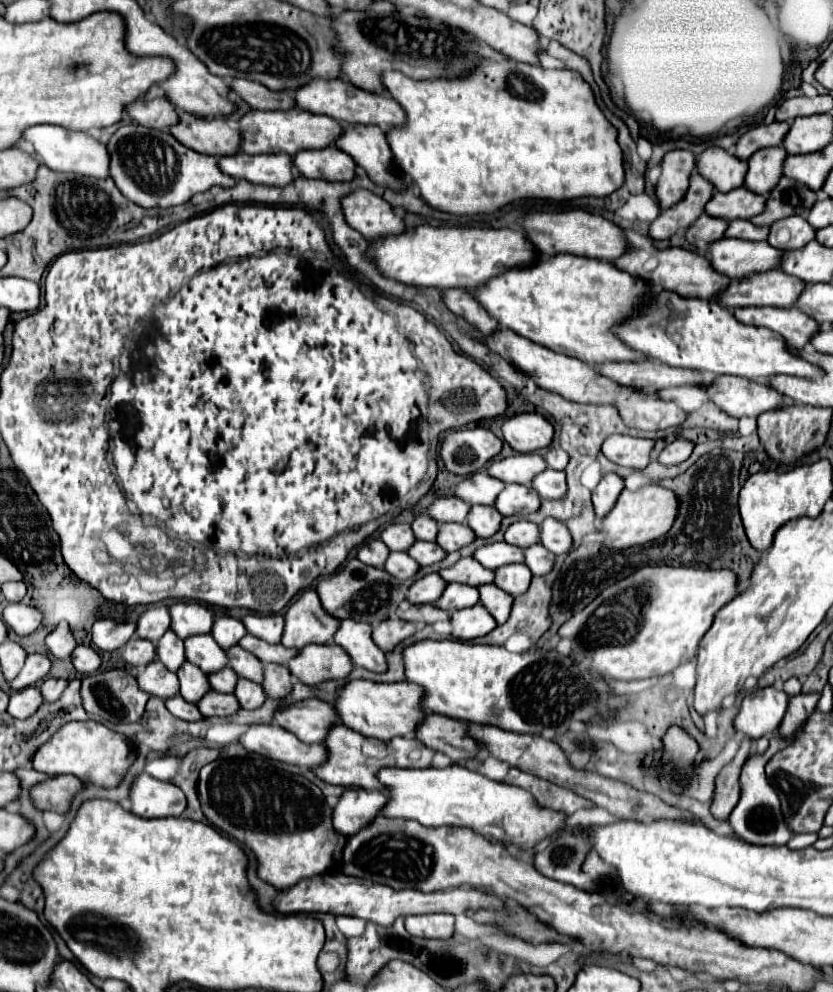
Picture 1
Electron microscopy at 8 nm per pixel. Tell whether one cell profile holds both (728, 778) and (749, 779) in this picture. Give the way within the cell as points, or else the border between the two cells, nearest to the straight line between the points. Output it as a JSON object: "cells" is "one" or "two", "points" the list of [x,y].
{"cells":"two","points":[[728,820],[732,810],[738,805],[741,796],[739,777],[743,763],[752,753]]}

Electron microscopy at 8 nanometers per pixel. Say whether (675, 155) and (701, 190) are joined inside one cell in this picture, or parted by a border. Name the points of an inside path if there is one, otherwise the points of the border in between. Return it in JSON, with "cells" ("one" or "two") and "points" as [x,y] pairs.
{"cells":"two","points":[[661,210],[671,208],[672,206],[675,206],[680,200],[682,200],[683,195],[686,193],[687,187],[689,186],[689,177],[695,169]]}

